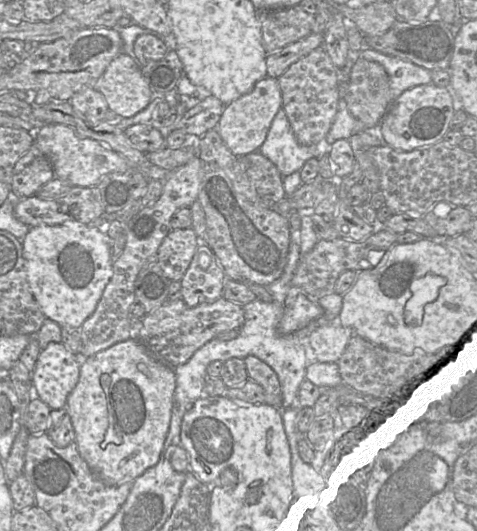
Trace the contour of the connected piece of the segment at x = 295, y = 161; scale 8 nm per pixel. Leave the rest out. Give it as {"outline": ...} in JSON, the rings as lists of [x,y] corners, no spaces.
{"outline":[[[281,108],[272,121],[259,152],[269,159],[282,177],[299,172],[311,158],[320,158],[330,153],[331,146],[303,146],[298,143],[285,111]]]}

